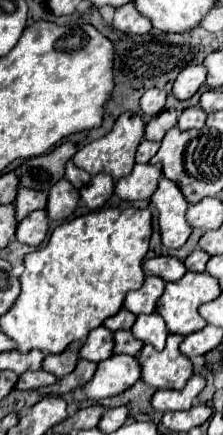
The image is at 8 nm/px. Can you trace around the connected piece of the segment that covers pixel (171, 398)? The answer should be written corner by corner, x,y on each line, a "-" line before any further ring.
192,375
186,383
184,389
164,389
164,391
156,391
152,397
152,405
156,407
156,411
184,411
190,409
194,399
198,397
198,393
204,389
206,379
202,375

